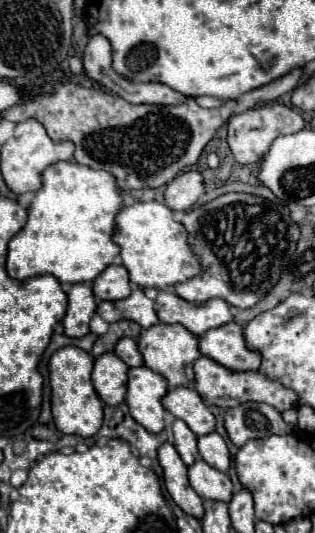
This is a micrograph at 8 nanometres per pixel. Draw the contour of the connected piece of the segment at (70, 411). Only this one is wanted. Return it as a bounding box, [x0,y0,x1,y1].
[49,347,103,439]

